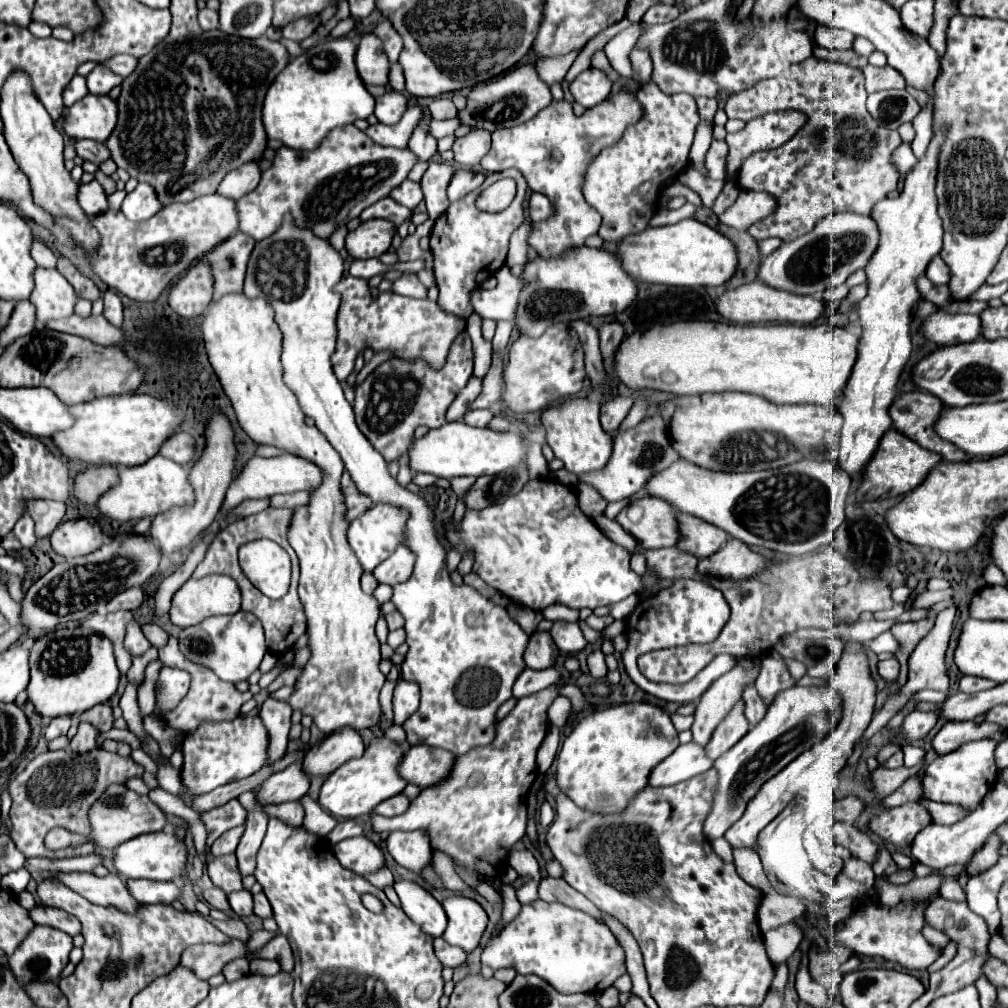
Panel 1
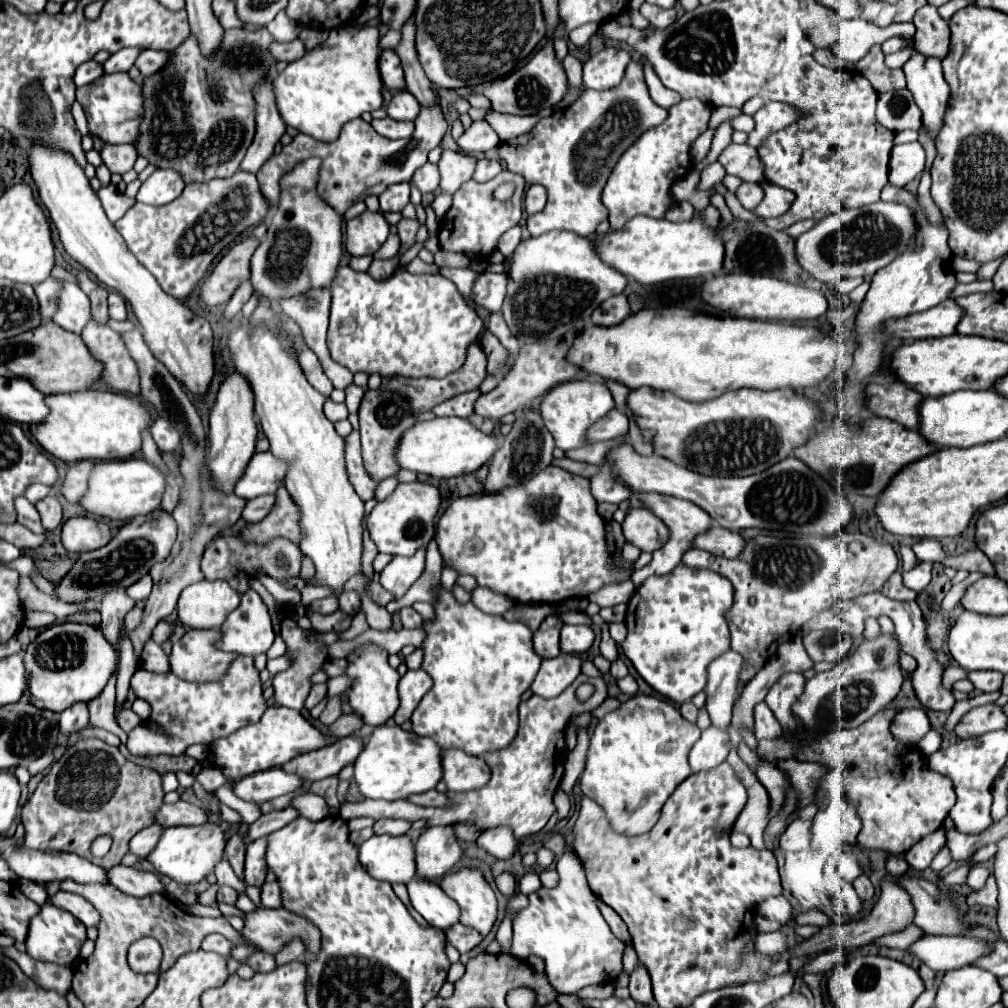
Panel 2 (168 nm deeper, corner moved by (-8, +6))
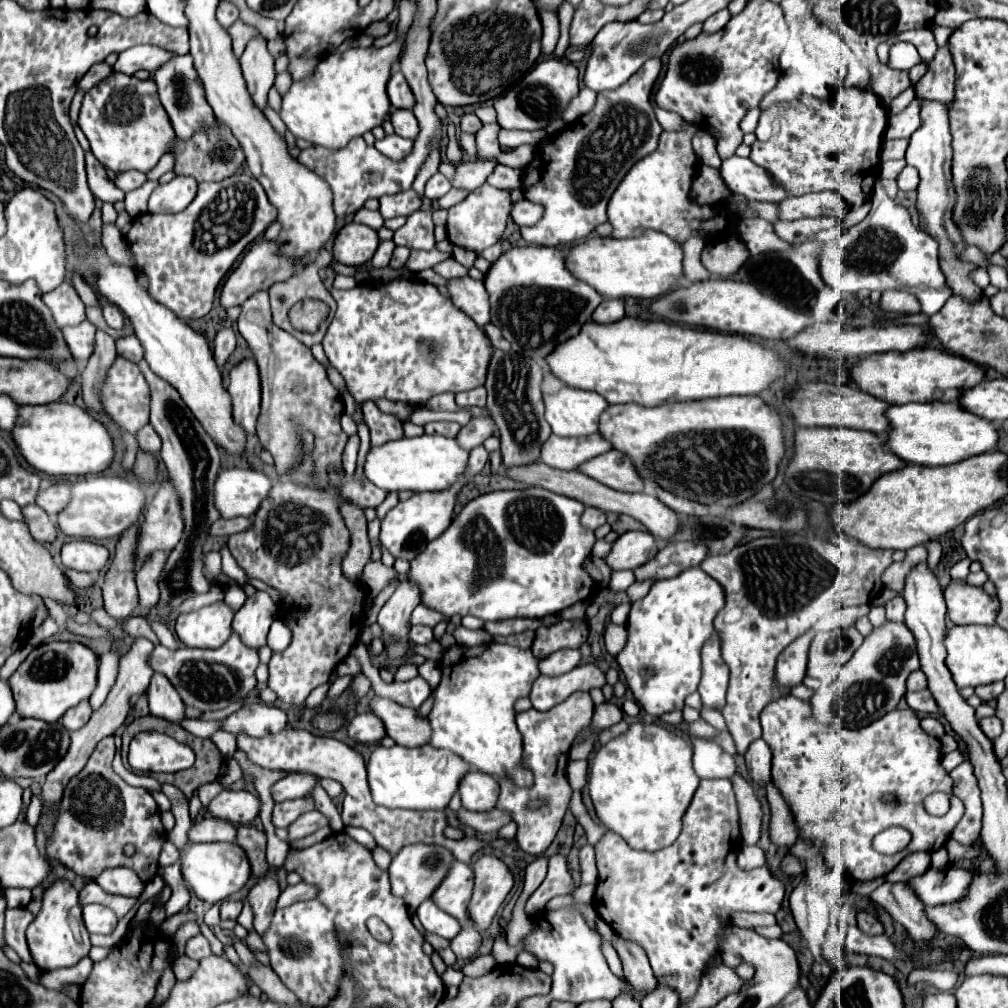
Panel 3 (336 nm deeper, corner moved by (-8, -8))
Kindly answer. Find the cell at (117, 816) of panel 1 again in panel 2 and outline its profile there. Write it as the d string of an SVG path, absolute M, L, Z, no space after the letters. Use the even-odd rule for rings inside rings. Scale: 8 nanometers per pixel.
M176 802L176 804L162 804L156 814L156 822L164 826L194 826L208 822L208 810L190 804L190 802Z

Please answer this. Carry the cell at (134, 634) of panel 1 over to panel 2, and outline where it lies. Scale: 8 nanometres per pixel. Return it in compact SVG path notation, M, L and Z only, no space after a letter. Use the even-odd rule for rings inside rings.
M146 642L144 650L142 650L142 658L140 658L140 666L150 670L150 672L156 672L156 674L164 674L170 670L168 666L168 656L164 654L164 650L154 642Z

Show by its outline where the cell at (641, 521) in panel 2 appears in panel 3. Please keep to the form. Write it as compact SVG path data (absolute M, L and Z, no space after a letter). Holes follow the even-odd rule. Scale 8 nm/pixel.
M626 532L614 544L606 562L612 570L634 570L650 562L658 552L656 538L650 532Z

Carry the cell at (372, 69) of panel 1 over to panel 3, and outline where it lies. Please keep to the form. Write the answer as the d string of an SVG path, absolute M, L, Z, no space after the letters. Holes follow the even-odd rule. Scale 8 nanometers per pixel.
M394 72L388 80L388 98L394 108L412 108L414 96L412 90L406 84L406 78L402 72Z

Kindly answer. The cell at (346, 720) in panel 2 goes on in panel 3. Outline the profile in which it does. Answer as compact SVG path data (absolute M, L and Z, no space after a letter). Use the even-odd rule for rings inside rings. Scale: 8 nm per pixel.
M372 712L358 714L348 724L348 738L354 742L370 744L370 742L380 742L384 736L386 736L384 726L380 724L380 720Z

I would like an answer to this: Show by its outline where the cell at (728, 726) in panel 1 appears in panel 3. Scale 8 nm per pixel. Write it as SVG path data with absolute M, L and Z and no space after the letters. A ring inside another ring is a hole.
M808 630L800 638L796 638L780 656L776 664L776 682L784 688L794 688L802 684L806 676L806 656L808 656L808 646L814 638L814 632Z

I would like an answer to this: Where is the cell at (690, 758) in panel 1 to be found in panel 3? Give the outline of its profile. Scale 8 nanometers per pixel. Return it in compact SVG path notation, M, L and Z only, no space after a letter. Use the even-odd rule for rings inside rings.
M690 736L694 748L694 770L700 778L730 778L736 772L734 758L728 756L716 742Z

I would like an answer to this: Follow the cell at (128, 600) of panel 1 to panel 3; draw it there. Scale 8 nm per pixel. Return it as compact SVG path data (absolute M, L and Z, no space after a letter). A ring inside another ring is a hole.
M152 556L140 572L136 572L136 586L140 594L140 606L142 608L154 608L158 604L158 588L156 588L156 576L160 576L160 568L164 566L164 556Z

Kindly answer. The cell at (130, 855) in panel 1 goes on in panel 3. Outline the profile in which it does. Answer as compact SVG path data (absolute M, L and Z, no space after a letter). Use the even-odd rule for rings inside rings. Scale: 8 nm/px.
M210 842L210 844L186 844L180 852L180 870L186 888L196 894L200 900L216 904L226 900L232 892L240 890L248 878L250 878L250 868L248 868L248 858L244 856L244 850L238 848L238 844L230 842Z

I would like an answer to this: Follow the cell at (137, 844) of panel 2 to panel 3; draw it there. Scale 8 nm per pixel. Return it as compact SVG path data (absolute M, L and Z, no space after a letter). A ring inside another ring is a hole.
M166 840L166 842L162 844L160 856L158 856L158 864L160 864L160 866L170 866L170 864L178 862L178 858L180 858L180 850L178 850L170 840Z

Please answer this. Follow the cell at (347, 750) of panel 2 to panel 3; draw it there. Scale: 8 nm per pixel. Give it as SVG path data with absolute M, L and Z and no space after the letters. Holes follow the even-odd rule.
M294 772L294 774L284 776L272 786L272 798L274 802L304 798L312 794L316 784L318 784L318 776L308 774L308 772Z

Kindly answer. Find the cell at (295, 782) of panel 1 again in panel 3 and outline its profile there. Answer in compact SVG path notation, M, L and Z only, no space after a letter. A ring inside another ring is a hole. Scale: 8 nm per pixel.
M222 790L212 802L208 810L216 818L224 818L234 824L250 824L260 814L262 800L258 794L248 790Z

